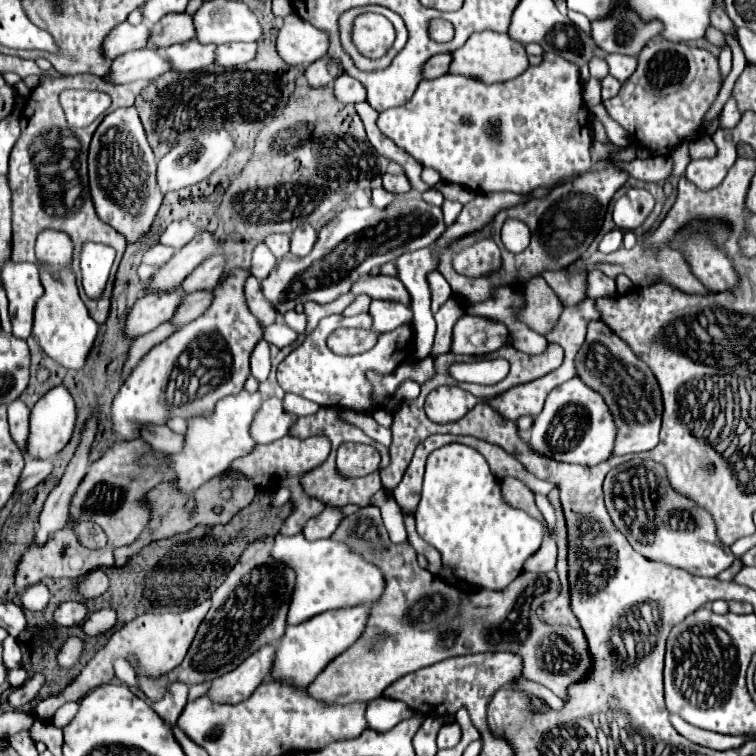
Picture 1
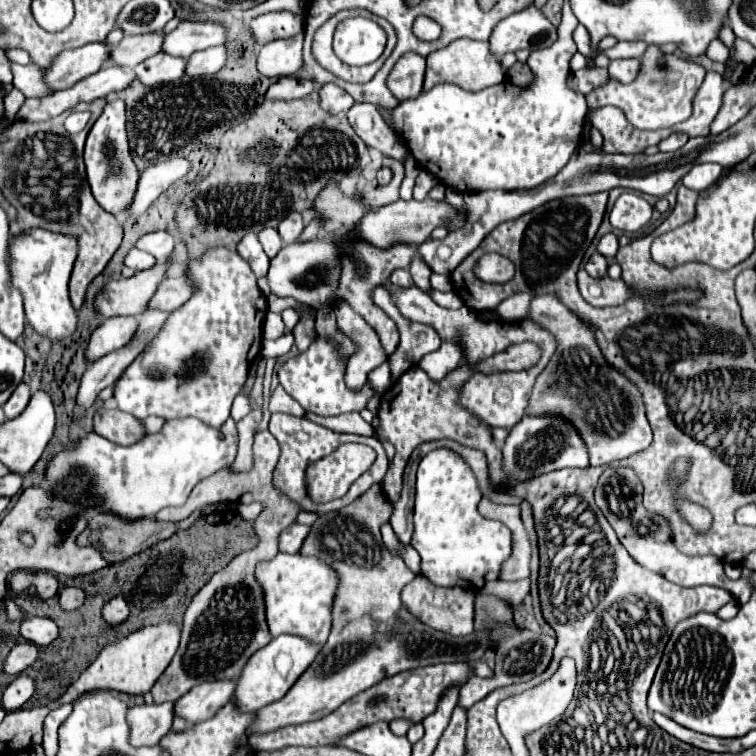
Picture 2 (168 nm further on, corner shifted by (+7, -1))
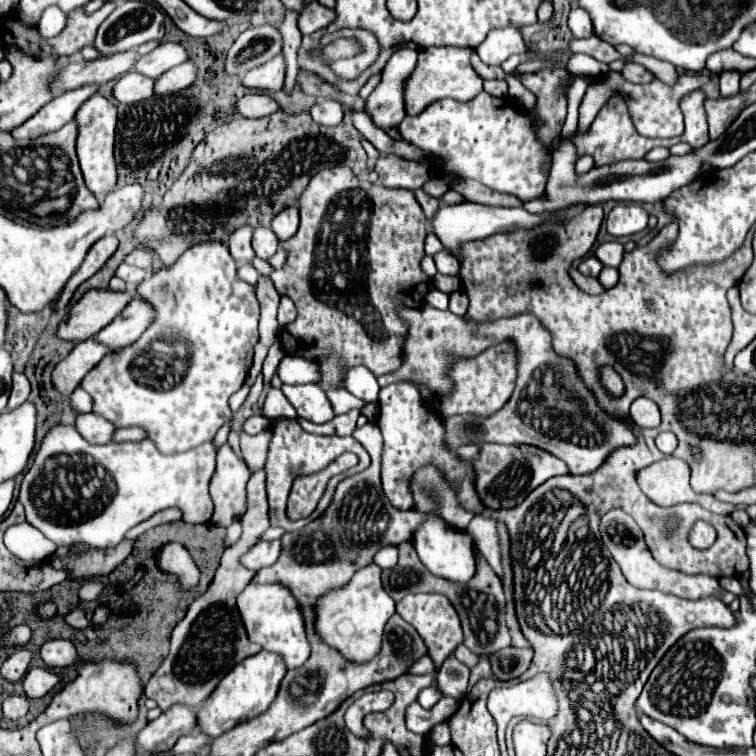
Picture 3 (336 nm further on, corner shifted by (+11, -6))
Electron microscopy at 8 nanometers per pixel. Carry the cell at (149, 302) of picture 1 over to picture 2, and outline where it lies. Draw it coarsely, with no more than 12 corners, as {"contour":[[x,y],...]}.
{"contour":[[109,317],[91,335],[91,361],[121,349],[137,333],[135,317]]}

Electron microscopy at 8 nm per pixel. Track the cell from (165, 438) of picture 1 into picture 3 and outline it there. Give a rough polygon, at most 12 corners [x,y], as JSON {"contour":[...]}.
{"contour":[[89,412],[75,420],[77,432],[93,444],[107,444],[111,422]]}

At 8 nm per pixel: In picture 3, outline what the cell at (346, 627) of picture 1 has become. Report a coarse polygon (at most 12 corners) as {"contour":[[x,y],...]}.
{"contour":[[261,650],[239,662],[199,708],[217,738],[263,714],[287,668]]}

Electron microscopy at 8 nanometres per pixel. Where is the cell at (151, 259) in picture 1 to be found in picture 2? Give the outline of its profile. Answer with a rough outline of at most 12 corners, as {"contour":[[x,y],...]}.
{"contour":[[131,249],[125,265],[143,271],[155,265],[155,257]]}

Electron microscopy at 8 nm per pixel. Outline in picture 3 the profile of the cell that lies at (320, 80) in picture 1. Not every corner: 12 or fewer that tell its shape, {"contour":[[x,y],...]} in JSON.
{"contour":[[251,94],[235,102],[243,118],[263,118],[277,112],[265,94]]}

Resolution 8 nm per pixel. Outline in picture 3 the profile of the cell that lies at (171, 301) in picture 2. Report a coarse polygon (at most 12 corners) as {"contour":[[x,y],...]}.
{"contour":[[131,300],[95,336],[109,350],[133,344],[153,322],[147,302]]}

